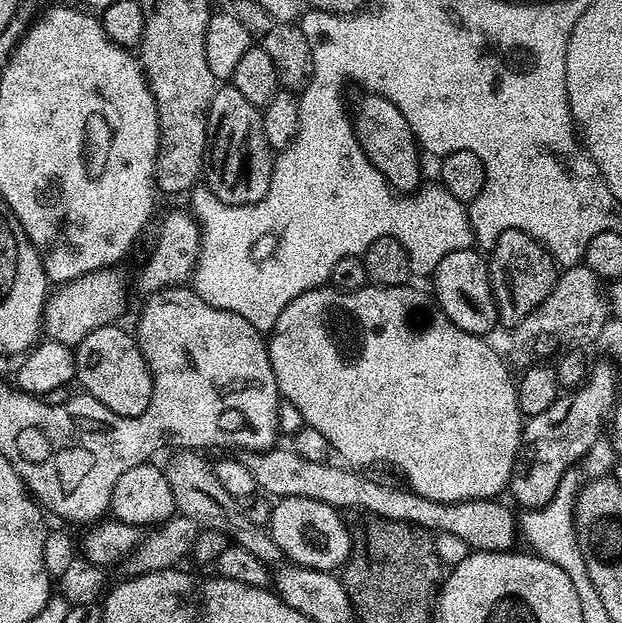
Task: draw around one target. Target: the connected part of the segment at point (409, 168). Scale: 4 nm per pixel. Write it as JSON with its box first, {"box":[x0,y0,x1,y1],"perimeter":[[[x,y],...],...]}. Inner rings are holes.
{"box":[353,94,423,194],"perimeter":[[[374,94],[364,95],[364,100],[353,108],[353,123],[355,125],[355,137],[359,139],[361,150],[369,162],[373,164],[387,179],[389,187],[399,194],[411,194],[420,187],[419,179],[423,176],[423,168],[419,165],[421,149],[419,141],[415,138],[415,132],[405,122],[405,114],[393,106],[383,96]]]}

